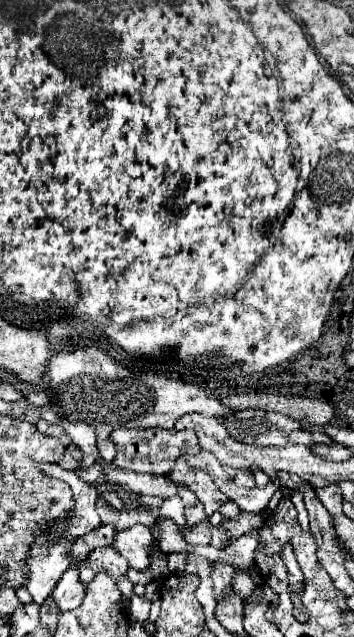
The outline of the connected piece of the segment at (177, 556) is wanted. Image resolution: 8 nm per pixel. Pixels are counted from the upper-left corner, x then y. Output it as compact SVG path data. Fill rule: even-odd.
M172 552L167 556L168 569L171 573L184 571L188 556L180 552Z

